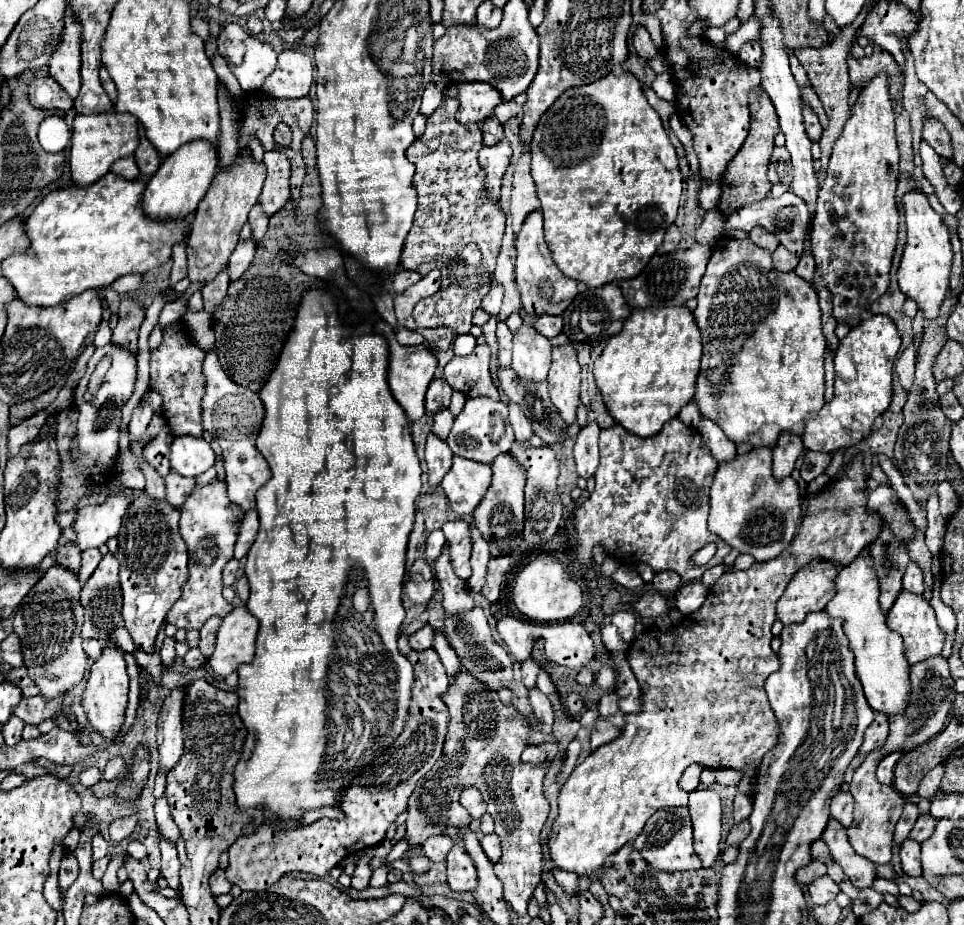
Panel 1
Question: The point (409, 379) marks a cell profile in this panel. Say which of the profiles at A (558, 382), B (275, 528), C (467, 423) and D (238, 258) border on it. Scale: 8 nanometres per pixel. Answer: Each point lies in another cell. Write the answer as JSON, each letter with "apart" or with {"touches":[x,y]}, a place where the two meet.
{"A":"apart","B":{"touches":[386,373]},"C":"apart","D":"apart"}

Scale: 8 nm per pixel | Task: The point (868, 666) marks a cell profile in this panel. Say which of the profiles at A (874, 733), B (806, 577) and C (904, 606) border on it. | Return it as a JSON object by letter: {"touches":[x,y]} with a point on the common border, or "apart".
{"A":{"touches":[882,712]},"B":{"touches":[835,588]},"C":{"touches":[901,638]}}

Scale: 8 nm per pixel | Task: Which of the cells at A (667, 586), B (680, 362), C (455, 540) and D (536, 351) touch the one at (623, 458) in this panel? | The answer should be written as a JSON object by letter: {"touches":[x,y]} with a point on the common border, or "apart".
{"A":{"touches":[672,571]},"B":{"touches":[642,436]},"C":"apart","D":"apart"}

